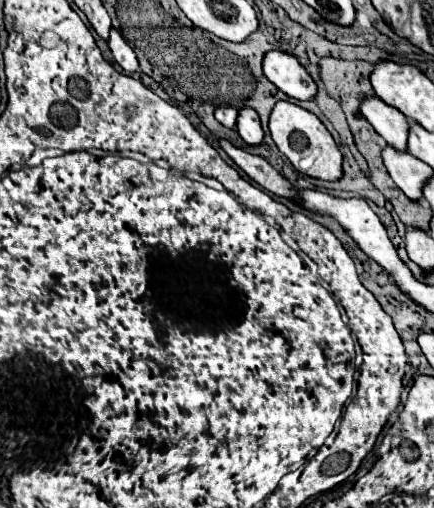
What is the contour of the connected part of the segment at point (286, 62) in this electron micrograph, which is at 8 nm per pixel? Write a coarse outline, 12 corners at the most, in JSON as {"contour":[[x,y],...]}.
{"contour":[[269,51],[263,71],[291,99],[311,101],[315,81],[293,55]]}

